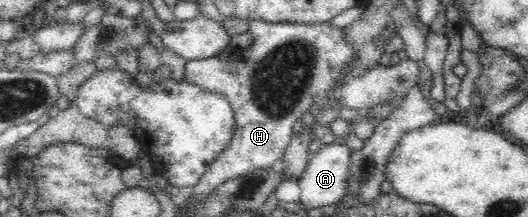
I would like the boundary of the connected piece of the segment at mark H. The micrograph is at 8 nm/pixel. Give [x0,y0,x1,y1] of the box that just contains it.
[183,21,358,198]

